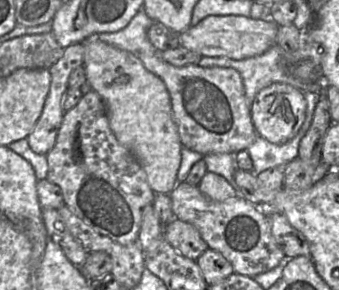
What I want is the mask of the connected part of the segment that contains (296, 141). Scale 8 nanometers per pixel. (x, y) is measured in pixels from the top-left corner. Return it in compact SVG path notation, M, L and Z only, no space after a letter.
M306 92L304 96L307 102L305 121L291 140L285 144L277 145L258 135L255 141L246 149L253 163L252 173L255 176L268 168L284 167L298 157L300 141L311 125L320 92Z

